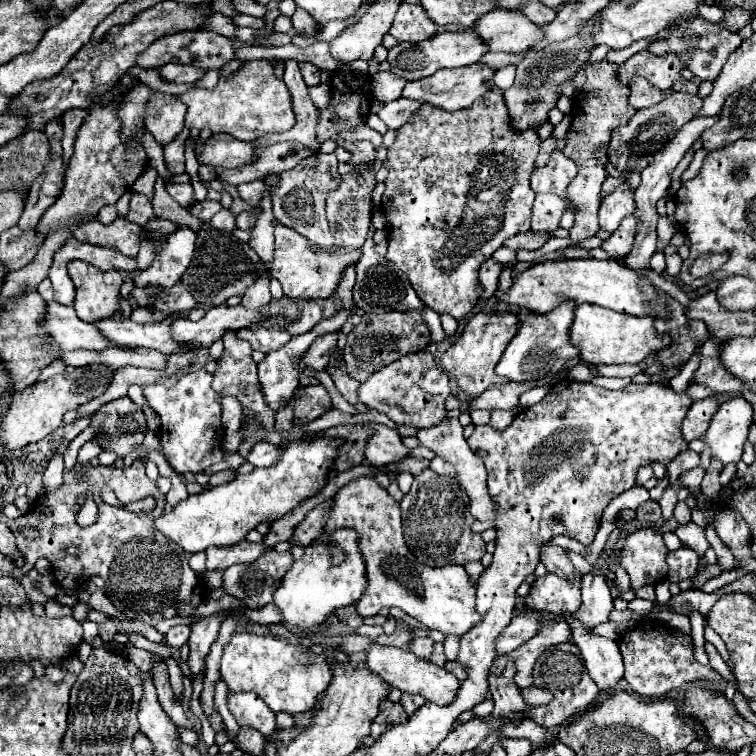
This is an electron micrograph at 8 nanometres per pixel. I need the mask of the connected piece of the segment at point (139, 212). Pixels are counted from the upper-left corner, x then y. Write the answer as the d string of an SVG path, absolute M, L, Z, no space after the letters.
M132 190L132 198L130 198L130 212L126 216L126 220L144 226L148 221L155 218L151 200L143 194Z

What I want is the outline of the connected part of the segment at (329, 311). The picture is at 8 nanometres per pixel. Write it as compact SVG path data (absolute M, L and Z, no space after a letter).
M336 296L329 297L322 300L323 316L324 318L330 318L342 310L342 302L336 298Z

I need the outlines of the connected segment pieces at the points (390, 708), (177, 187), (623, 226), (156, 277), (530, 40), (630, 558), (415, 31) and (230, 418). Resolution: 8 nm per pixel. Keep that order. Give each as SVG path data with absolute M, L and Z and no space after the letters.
M382 700L380 712L378 712L376 720L372 722L372 732L360 744L362 746L371 746L372 742L376 742L380 738L380 732L384 732L384 728L388 728L388 724L402 724L404 720L408 720L408 714L404 712L404 708L400 704L390 702L390 700Z
M166 182L166 192L170 192L170 196L184 208L190 208L194 204L194 188L192 188L192 184Z
M632 214L632 216L626 216L622 222L620 222L620 228L616 228L616 232L612 232L612 236L604 242L604 250L612 256L612 258L618 258L618 256L626 256L632 248L632 242L634 242L634 234L638 230L638 218Z
M179 227L158 250L156 260L134 276L136 286L172 286L188 268L196 249L197 234L188 227Z
M494 8L480 16L472 32L486 44L488 52L524 52L542 38L542 32L522 12Z
M644 528L644 530L636 530L632 532L622 548L620 548L620 566L630 574L632 578L632 588L638 590L646 584L652 582L660 582L666 578L668 574L668 564L666 564L666 554L668 554L668 548L664 546L663 535L658 534L656 530L652 528Z
M400 4L396 18L394 18L389 34L400 42L420 42L436 32L444 30L462 30L458 24L448 24L448 26L436 26L428 16L426 10L420 4Z
M234 396L222 398L222 424L226 434L236 434L242 430L242 404Z

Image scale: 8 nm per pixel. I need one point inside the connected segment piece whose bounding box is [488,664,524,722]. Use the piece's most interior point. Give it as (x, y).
(509, 702)

